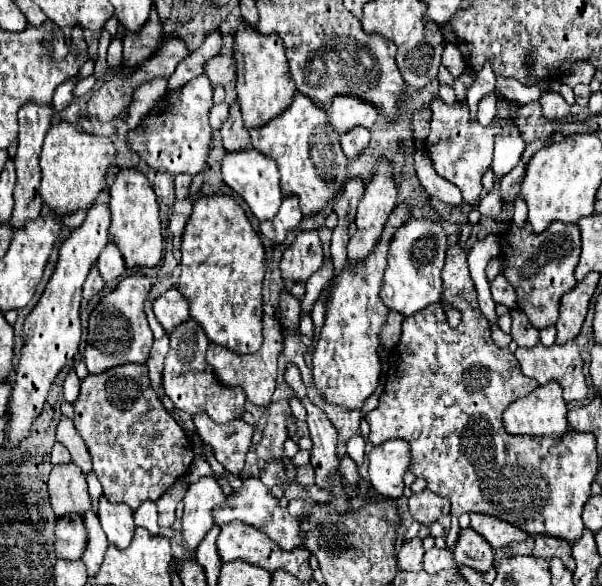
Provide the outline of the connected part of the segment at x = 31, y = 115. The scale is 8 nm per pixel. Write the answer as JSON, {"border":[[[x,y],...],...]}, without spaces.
{"border":[[[26,104],[26,108],[22,108],[22,112],[18,112],[18,120],[20,120],[20,132],[18,132],[18,152],[14,158],[14,168],[16,168],[16,188],[14,188],[14,212],[10,218],[10,226],[16,228],[24,228],[24,224],[28,220],[36,220],[40,216],[40,208],[42,208],[42,198],[38,194],[40,188],[40,150],[42,150],[42,142],[44,136],[52,124],[52,106],[48,108],[40,108],[38,104]]]}

